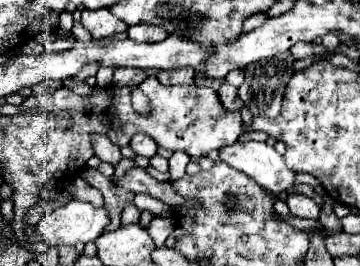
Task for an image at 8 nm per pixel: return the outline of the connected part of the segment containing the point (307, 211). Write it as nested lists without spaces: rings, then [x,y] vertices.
[[[296,192],[288,194],[286,206],[288,206],[292,216],[300,216],[300,218],[314,218],[316,220],[320,214],[320,206],[312,198],[296,194]]]

